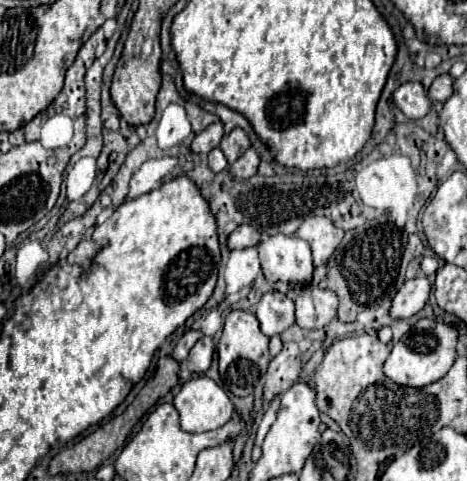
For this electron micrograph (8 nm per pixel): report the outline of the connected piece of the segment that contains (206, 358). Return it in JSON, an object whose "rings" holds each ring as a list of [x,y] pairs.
{"rings":[[[203,337],[199,339],[193,349],[189,351],[187,357],[187,367],[191,373],[205,373],[211,367],[213,361],[213,353],[215,353],[215,343],[211,337]]]}

